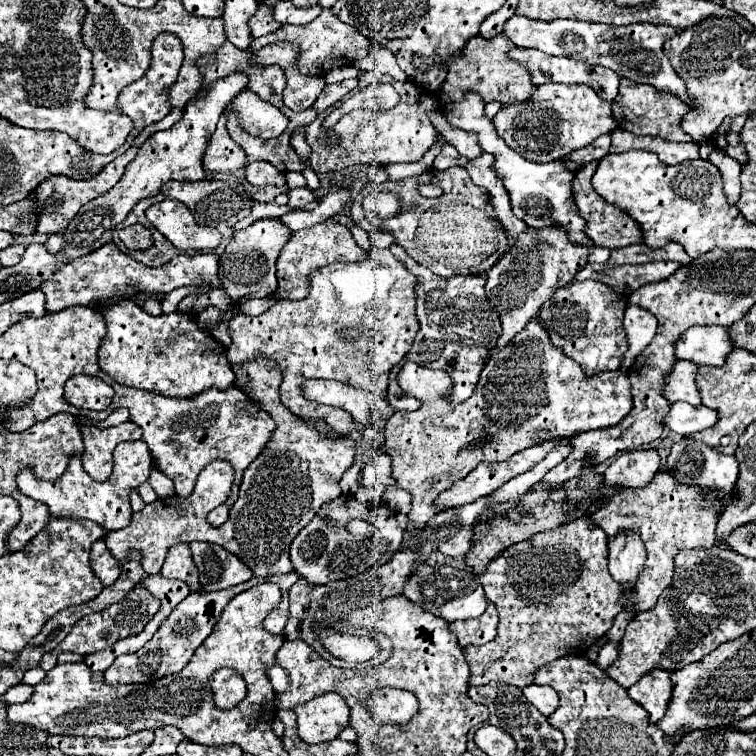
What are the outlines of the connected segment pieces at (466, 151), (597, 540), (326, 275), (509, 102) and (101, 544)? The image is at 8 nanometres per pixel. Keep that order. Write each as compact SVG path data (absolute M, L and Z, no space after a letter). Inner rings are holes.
M432 112L432 124L448 140L448 144L452 144L462 156L478 158L480 154L484 154L484 150L478 144L478 134L466 132L466 130L458 130L458 128L450 128L442 112Z
M576 518L574 522L562 524L556 530L546 530L542 534L530 536L528 540L512 544L508 550L504 550L498 558L494 558L486 566L486 572L476 574L476 580L482 584L486 598L494 602L500 620L498 620L498 634L496 634L496 638L492 642L488 642L484 646L468 646L468 648L464 648L464 656L466 656L468 666L470 666L470 686L482 686L482 684L488 684L488 682L504 682L504 684L514 684L518 688L524 688L524 686L534 682L534 674L536 674L536 670L540 666L544 666L544 664L548 664L548 662L552 662L556 658L562 658L562 656L584 656L586 652L582 652L582 650L588 650L590 646L594 646L610 630L616 614L622 610L620 604L618 604L620 586L616 586L616 582L612 580L612 576L608 572L608 538L598 526L588 524L586 518Z
M374 248L364 256L360 262L334 262L324 268L314 270L308 276L310 292L304 300L278 300L270 310L266 310L260 316L248 316L248 314L234 314L226 324L230 330L232 344L228 348L228 362L230 366L242 366L246 362L252 362L256 358L270 358L278 364L282 372L282 384L280 384L280 402L296 416L308 416L308 418L320 418L328 422L334 430L340 434L350 434L354 430L354 418L334 406L324 406L312 400L306 400L302 392L302 384L310 378L330 378L340 380L346 384L352 384L362 390L372 392L386 392L388 388L388 372L392 366L396 366L410 350L414 336L418 332L418 320L416 320L416 296L414 296L414 284L416 278L404 268L402 262L398 262L390 250L378 250ZM358 326L362 328L362 336L358 342L342 342L338 338L342 328Z
M480 34L470 38L466 46L458 52L448 56L446 68L448 76L440 84L440 94L448 96L452 102L462 100L468 92L476 92L484 98L484 102L500 102L502 106L514 106L514 104L524 104L536 90L536 84L530 78L530 72L524 64L518 60L512 60L508 52L512 52L516 44L508 40L504 34L498 34L490 40L482 38Z
M98 540L92 546L92 566L104 586L110 586L112 582L116 582L116 578L120 574L120 562L116 562L116 558L112 556L112 552L108 550L104 540Z

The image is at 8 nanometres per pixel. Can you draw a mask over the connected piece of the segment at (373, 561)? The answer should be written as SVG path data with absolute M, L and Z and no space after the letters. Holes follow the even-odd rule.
M338 496L336 500L326 502L312 518L312 522L298 532L298 536L290 544L290 560L294 564L294 570L310 584L328 584L386 564L388 558L394 558L394 554L402 548L402 538L404 530L398 526L394 512L388 506L370 506L358 502L354 496ZM324 518L336 520L338 528L330 528ZM350 520L366 520L378 530L378 534L370 538L354 536L346 530L346 524Z

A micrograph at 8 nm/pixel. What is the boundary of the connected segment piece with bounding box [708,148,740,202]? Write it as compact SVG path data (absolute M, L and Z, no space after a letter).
M714 148L708 160L712 160L718 166L718 170L722 170L724 190L730 202L736 202L736 198L740 196L740 162L730 158L722 148Z

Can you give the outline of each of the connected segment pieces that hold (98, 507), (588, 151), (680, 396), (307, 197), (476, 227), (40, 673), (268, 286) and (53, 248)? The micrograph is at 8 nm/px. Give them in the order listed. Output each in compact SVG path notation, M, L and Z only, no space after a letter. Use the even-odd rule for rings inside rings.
M134 440L134 442L120 442L114 450L114 472L106 482L94 482L82 468L82 458L80 456L72 456L70 458L70 466L66 474L62 474L56 482L44 482L38 480L32 472L32 468L22 468L16 474L16 484L18 488L34 498L44 502L50 508L50 514L54 518L88 518L96 524L100 524L104 530L120 530L124 526L128 526L130 518L132 518L132 508L128 502L128 492L136 486L140 486L142 482L148 480L152 468L152 454L146 446L144 440Z
M604 134L600 138L596 138L592 144L588 144L586 148L580 148L572 154L566 156L568 160L568 168L578 168L580 164L586 164L586 162L592 162L592 160L600 160L602 156L608 154L608 148L610 148L610 134Z
M678 360L676 362L676 370L670 374L668 378L668 386L664 388L666 398L672 402L676 400L684 400L692 406L700 406L702 398L700 398L700 390L696 386L696 376L698 376L698 364L688 362L688 360Z
M296 188L296 190L288 190L288 206L292 210L300 210L304 208L308 202L314 200L314 194L312 190L308 188Z
M452 166L444 172L428 170L418 178L408 178L400 182L384 182L384 190L396 192L402 210L394 218L382 220L380 228L396 238L396 244L406 250L410 258L418 264L430 268L442 278L452 278L456 274L480 274L490 270L496 260L504 254L508 238L496 222L492 204L488 204L488 194L480 186L472 184L466 168ZM426 182L444 184L444 194L438 198L420 196L418 188ZM416 204L416 208L412 208Z
M30 668L30 670L26 670L26 672L24 672L22 682L24 682L24 684L34 686L34 684L42 682L42 680L44 680L44 676L46 676L46 672L44 672L44 670L40 670L40 668Z
M278 218L258 220L234 234L232 242L220 256L220 264L218 264L218 276L220 276L222 288L232 298L234 304L242 304L252 298L266 298L276 292L278 288L276 258L282 246L288 242L288 238L290 238L290 232L284 228L284 224Z
M50 234L48 240L44 242L44 246L48 248L50 254L62 256L62 250L64 250L64 236L62 236L62 234Z

